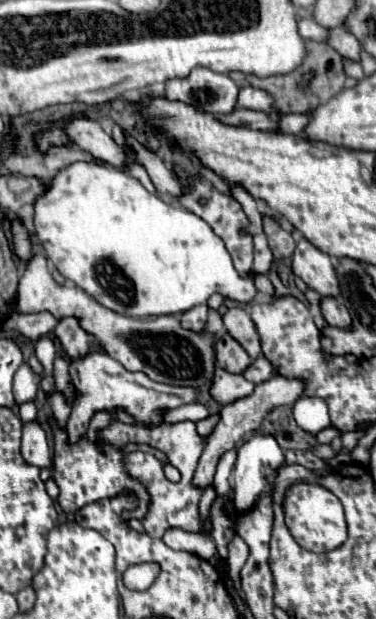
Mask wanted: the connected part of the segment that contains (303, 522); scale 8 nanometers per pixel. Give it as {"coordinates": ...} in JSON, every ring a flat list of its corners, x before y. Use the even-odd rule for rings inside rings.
{"coordinates":[[305,481,293,483,283,501,283,511,285,511,285,523,293,535,293,539,315,553,325,553,341,547,347,539,347,527,345,527,345,517,343,517,343,507,341,501,323,485,313,485]]}

